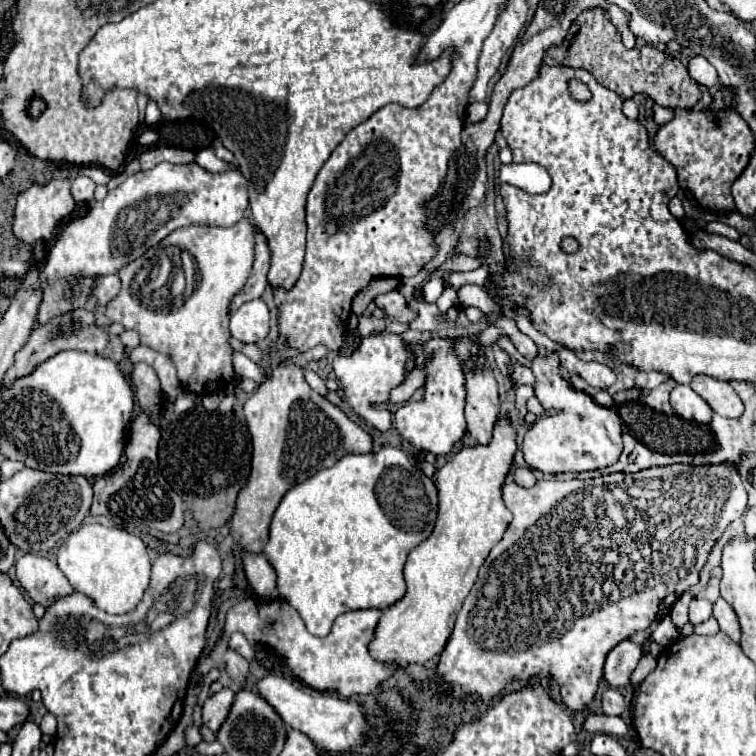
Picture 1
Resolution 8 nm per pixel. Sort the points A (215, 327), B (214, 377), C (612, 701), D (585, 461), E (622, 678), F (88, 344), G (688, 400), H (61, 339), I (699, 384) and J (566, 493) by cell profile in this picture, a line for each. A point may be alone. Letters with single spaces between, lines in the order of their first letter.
A B
C
D
E
F H
G
I
J

